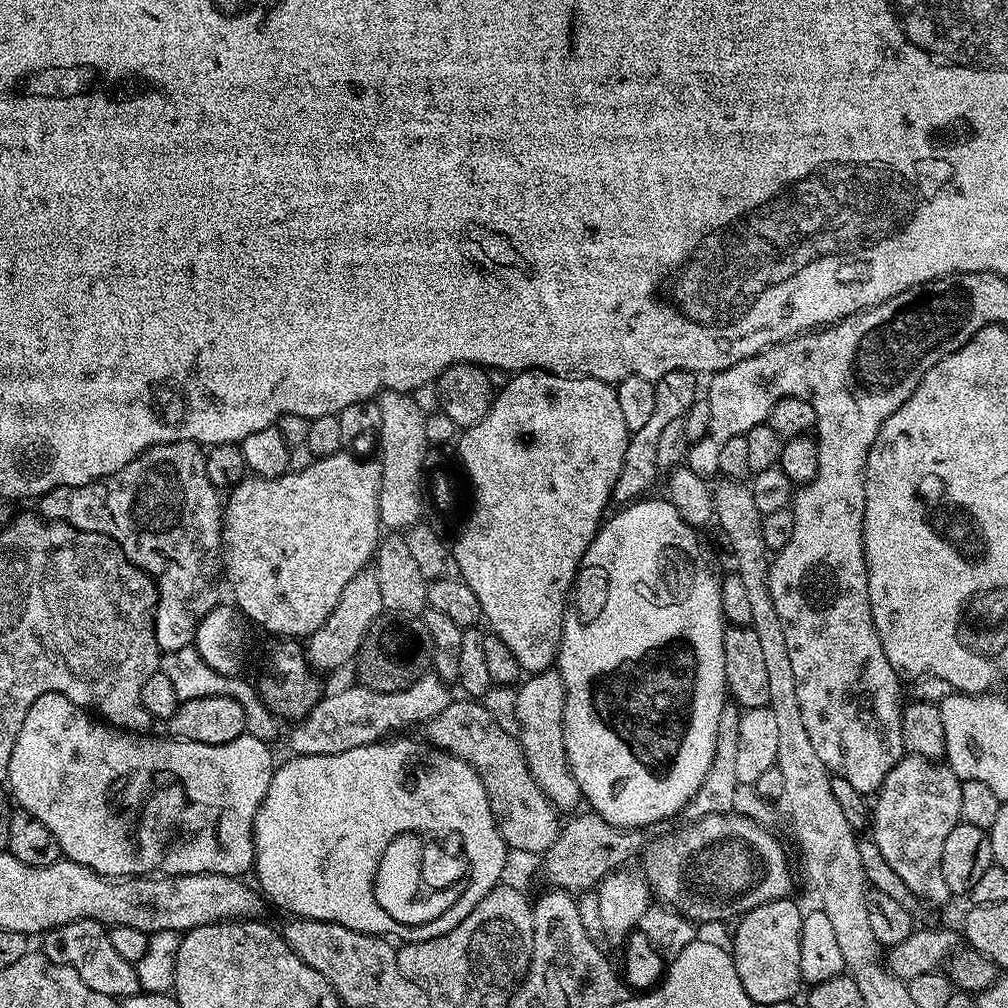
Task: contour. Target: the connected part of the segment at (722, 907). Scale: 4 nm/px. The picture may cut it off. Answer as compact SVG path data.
M734 811L710 814L695 822L688 822L677 832L668 832L661 840L656 840L643 849L644 868L642 875L654 890L661 905L671 906L681 916L701 925L711 920L739 918L752 908L771 900L783 900L792 888L792 872L788 869L788 856L784 848L767 832L763 823L756 823L750 817L739 816Z

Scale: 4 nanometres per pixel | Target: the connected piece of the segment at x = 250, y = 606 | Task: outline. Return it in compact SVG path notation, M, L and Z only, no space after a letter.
M341 450L316 458L313 463L302 471L302 473L292 473L288 471L285 476L278 478L262 478L261 476L249 475L240 481L235 488L227 493L222 504L222 523L220 526L220 551L222 553L222 576L228 579L228 588L232 591L235 607L247 619L252 619L260 628L265 628L268 632L280 636L276 638L307 638L318 630L326 622L326 618L331 616L331 612L338 604L342 595L342 590L346 584L360 571L369 567L370 561L376 555L376 549L382 539L382 525L380 522L380 511L378 510L378 494L380 493L380 483L382 482L382 470L379 459L361 458L353 456L347 450Z

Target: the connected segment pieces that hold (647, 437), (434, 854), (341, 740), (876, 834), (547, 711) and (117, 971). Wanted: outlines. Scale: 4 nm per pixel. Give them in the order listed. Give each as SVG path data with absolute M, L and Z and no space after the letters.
M671 372L654 383L653 416L641 430L634 432L628 439L626 457L623 458L623 470L619 472L618 480L612 491L613 501L618 504L629 504L643 497L645 492L660 474L657 462L659 439L670 423L683 419L690 406L698 398L696 392L697 377L690 372Z
M404 828L404 832L396 832L396 836L388 836L388 844L376 852L376 868L372 868L372 880L368 880L368 892L376 897L378 907L389 915L392 924L400 924L400 928L428 928L428 924L436 924L436 920L448 920L448 912L464 900L464 892L472 888L472 856L468 856L468 844L464 844L464 836L460 832L428 832L428 828Z
M435 674L418 678L406 690L397 692L372 692L363 686L344 688L341 692L325 695L310 710L310 714L295 725L289 738L291 750L298 756L325 756L342 754L342 750L354 750L354 746L366 746L383 741L393 734L400 734L403 728L415 724L427 725L450 702L449 685Z
M903 755L886 774L882 786L875 793L876 808L870 812L870 838L878 846L882 858L890 862L890 870L902 878L917 900L928 904L944 904L950 899L946 878L942 878L942 846L956 824L961 823L962 782L947 763L927 760L921 756Z
M559 671L531 673L516 688L516 697L518 698L520 749L526 758L526 766L534 782L538 782L542 794L546 794L546 798L557 810L564 814L575 813L581 807L579 804L582 804L582 797L578 782L566 758L566 742L564 741L566 686L562 682Z
M75 920L66 926L51 928L49 932L43 933L42 940L44 956L50 958L50 962L68 964L78 970L78 978L82 978L90 990L113 998L134 996L141 991L133 961L122 958L122 954L114 950L108 937L108 928L98 921Z

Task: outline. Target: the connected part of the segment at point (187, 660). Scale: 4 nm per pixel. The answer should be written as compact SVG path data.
M194 646L163 653L162 671L166 674L166 678L170 678L170 683L174 686L174 694L180 701L210 698L211 696L234 698L242 706L242 714L246 714L247 735L258 738L269 745L275 741L274 738L279 734L282 724L278 717L264 705L259 691L253 685L251 688L246 681L240 680L241 678L237 678L235 675L223 676L222 673L216 673L203 661Z

